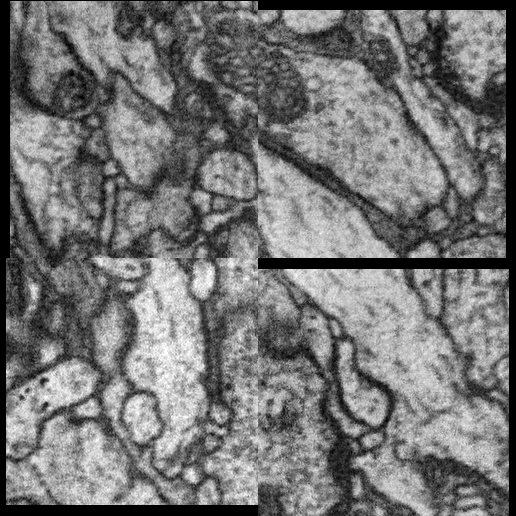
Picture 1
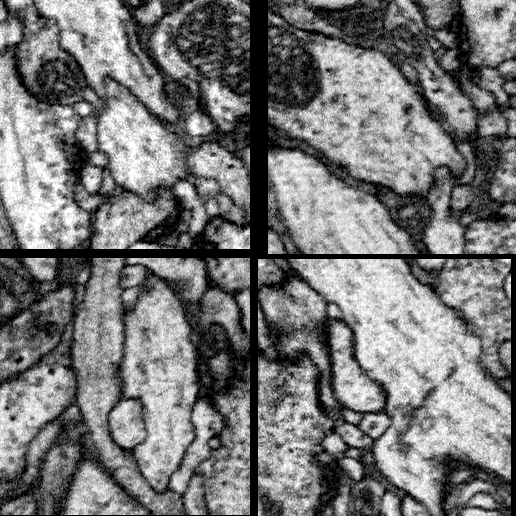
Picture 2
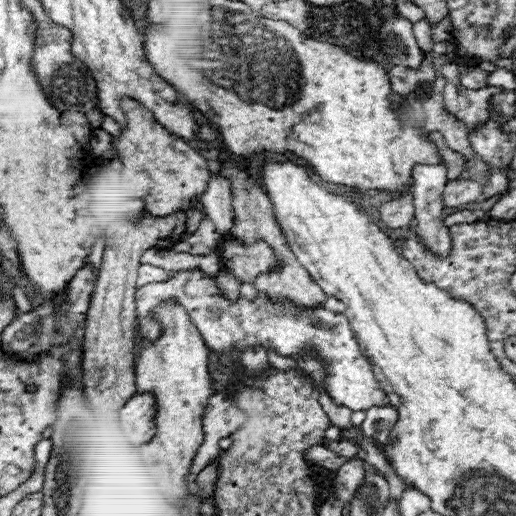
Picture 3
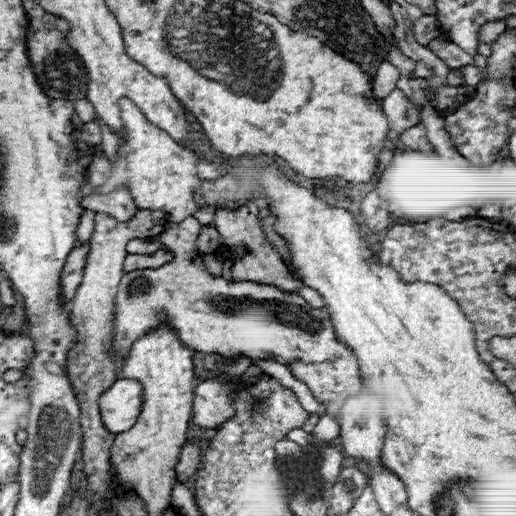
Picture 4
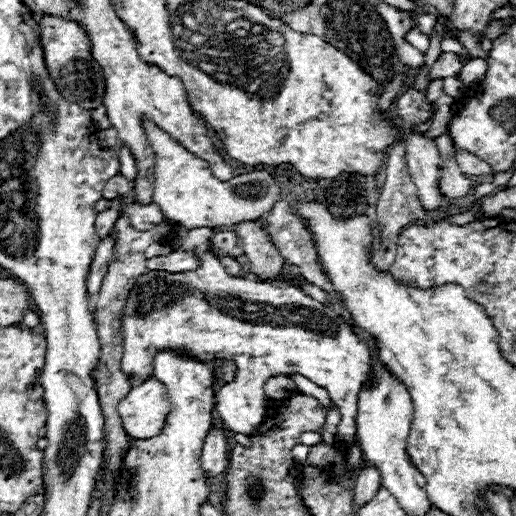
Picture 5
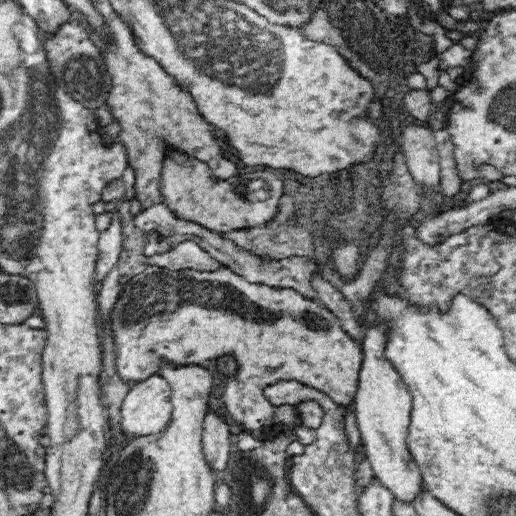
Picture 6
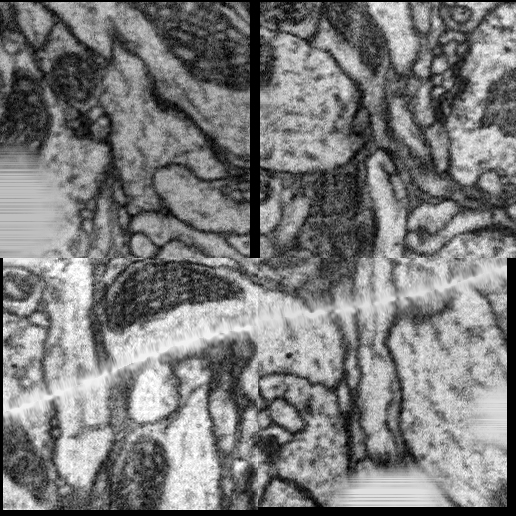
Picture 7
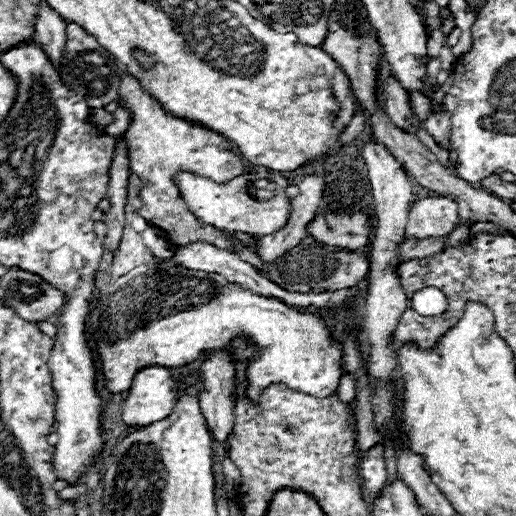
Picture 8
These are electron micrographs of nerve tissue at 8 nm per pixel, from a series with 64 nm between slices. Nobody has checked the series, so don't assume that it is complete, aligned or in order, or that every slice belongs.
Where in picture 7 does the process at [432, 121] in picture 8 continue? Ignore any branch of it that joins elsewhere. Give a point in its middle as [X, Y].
[439, 142]

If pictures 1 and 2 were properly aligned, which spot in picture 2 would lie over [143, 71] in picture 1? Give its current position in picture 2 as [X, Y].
[125, 61]

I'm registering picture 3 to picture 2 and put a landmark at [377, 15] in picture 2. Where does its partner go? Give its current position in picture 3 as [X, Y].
[367, 20]

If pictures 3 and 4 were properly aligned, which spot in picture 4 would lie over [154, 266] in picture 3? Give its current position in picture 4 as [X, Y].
[137, 258]

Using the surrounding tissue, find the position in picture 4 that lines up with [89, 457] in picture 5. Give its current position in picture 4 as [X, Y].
[68, 448]

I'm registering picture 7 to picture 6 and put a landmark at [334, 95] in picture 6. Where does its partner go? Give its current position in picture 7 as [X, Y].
[331, 98]

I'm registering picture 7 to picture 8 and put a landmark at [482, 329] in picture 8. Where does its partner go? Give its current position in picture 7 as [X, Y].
[477, 318]

